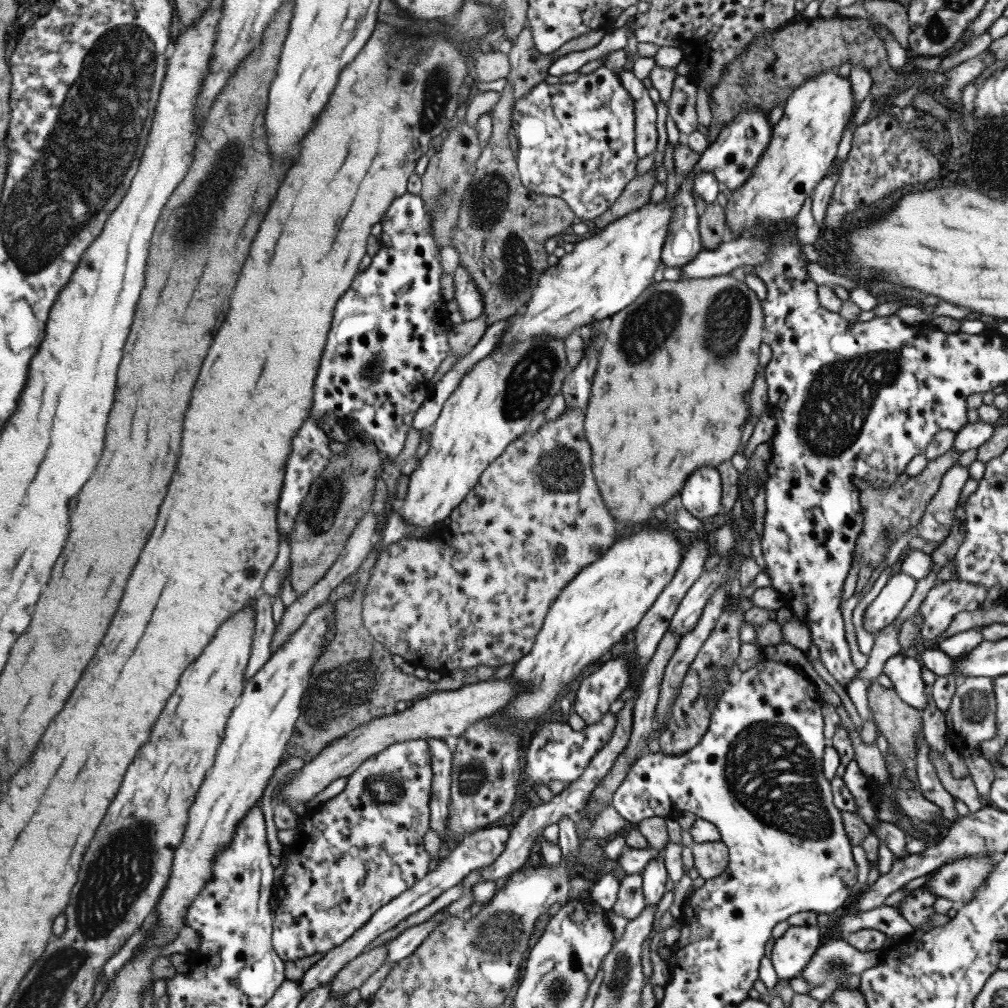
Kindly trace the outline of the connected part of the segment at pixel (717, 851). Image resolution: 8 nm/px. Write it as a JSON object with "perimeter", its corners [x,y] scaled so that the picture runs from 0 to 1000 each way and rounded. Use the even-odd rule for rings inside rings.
{"perimeter":[[[714,834],[686,836],[684,838],[688,850],[688,862],[693,870],[701,874],[716,867],[721,860],[721,840]]]}

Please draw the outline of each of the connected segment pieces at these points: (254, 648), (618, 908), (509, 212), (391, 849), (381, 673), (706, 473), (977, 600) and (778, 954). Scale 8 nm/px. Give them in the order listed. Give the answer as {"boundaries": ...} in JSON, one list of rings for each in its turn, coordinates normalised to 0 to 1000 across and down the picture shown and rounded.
{"boundaries":[[[[260,586],[253,593],[254,614],[248,650],[242,663],[243,675],[252,667],[255,667],[257,662],[268,653],[268,635],[272,627],[272,618],[269,614],[269,598],[270,594]]],[[[635,867],[615,868],[613,885],[607,904],[612,909],[628,913],[639,901]]],[[[523,24],[514,32],[513,38],[507,41],[505,53],[502,54],[505,64],[502,84],[485,111],[487,135],[473,156],[466,186],[461,188],[457,195],[453,218],[446,234],[446,244],[453,249],[454,262],[465,271],[477,293],[479,308],[476,313],[480,315],[483,324],[493,317],[502,317],[522,304],[535,274],[544,265],[544,252],[539,241],[543,236],[564,229],[570,216],[570,211],[556,196],[527,191],[517,184],[510,152],[503,138],[503,131],[508,129],[507,104],[516,95],[523,93],[531,82],[541,78],[548,60],[564,52],[588,48],[601,31],[600,28],[584,30],[545,54],[531,50]]],[[[423,733],[387,738],[343,770],[337,787],[299,809],[291,835],[280,839],[279,848],[286,851],[286,858],[274,889],[275,901],[270,905],[269,938],[281,954],[297,952],[313,944],[322,945],[337,938],[378,899],[422,870],[431,855],[419,838],[419,829],[427,821],[426,753]]],[[[372,549],[361,553],[351,566],[353,580],[348,593],[332,597],[333,627],[308,665],[297,710],[283,739],[283,751],[295,750],[302,757],[307,756],[329,734],[343,729],[357,717],[390,707],[392,696],[399,694],[406,698],[430,684],[426,675],[414,674],[411,669],[402,669],[391,661],[389,649],[372,637],[360,621],[357,597],[374,553]]],[[[695,462],[684,471],[679,480],[674,494],[684,510],[697,515],[715,509],[715,477],[710,464]]],[[[940,574],[926,578],[911,601],[914,633],[927,635],[941,621],[949,607],[972,602],[978,586],[976,581],[964,577]]],[[[785,919],[767,935],[764,952],[770,970],[779,972],[795,968],[799,957],[813,940],[813,923],[807,919]]]]}

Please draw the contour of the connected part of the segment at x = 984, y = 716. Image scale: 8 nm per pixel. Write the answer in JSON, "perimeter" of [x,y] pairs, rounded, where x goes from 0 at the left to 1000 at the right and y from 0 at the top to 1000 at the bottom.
{"perimeter":[[[978,671],[953,673],[948,678],[947,687],[944,688],[939,704],[936,707],[940,732],[948,734],[950,738],[954,736],[953,749],[969,788],[973,792],[980,792],[982,778],[988,769],[982,756],[972,747],[970,738],[986,731],[987,728],[988,694],[984,673]]]}

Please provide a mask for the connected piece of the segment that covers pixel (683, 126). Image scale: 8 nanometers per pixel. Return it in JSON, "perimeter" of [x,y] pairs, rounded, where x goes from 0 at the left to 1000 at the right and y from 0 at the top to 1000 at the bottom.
{"perimeter":[[[672,74],[669,77],[661,105],[677,137],[685,131],[691,130],[689,91],[690,84],[681,76]]]}

